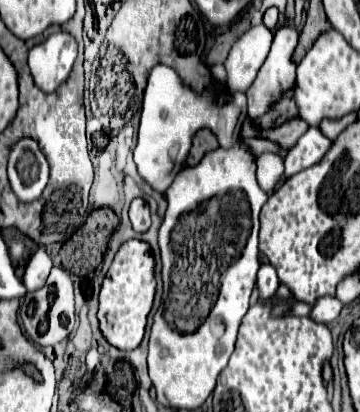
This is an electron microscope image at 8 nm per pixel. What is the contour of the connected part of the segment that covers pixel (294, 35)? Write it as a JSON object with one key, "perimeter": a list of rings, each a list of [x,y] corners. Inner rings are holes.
{"perimeter":[[[281,26],[275,30],[271,52],[269,52],[267,60],[263,62],[263,66],[259,68],[255,82],[246,92],[248,116],[251,119],[259,118],[267,110],[271,110],[271,102],[279,102],[279,98],[295,86],[295,62],[291,60],[291,56],[293,56],[293,50],[297,46],[297,40],[299,40],[299,32],[295,26]]]}

